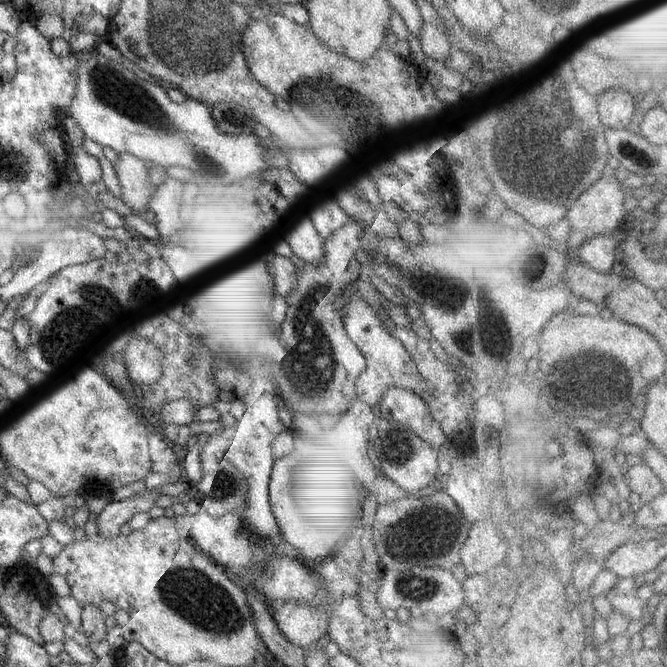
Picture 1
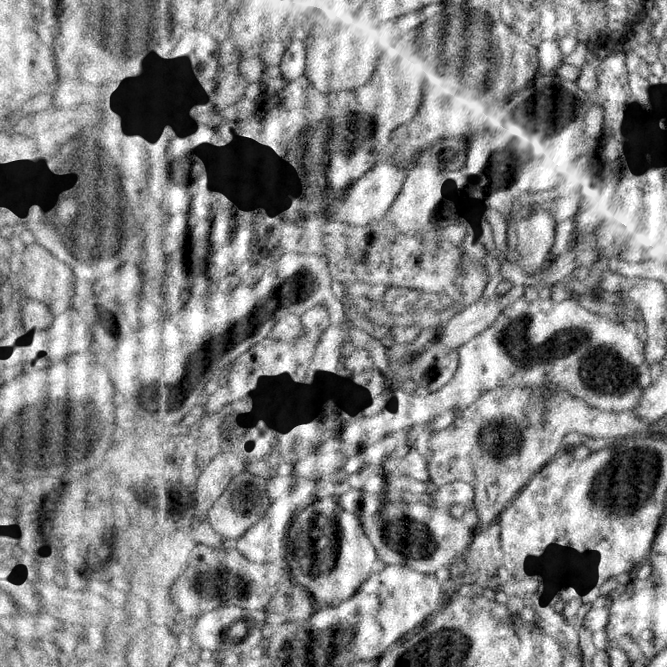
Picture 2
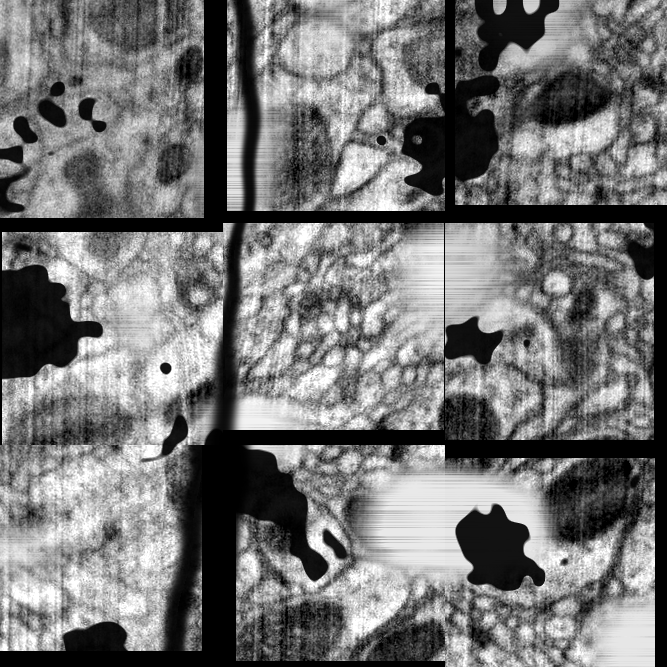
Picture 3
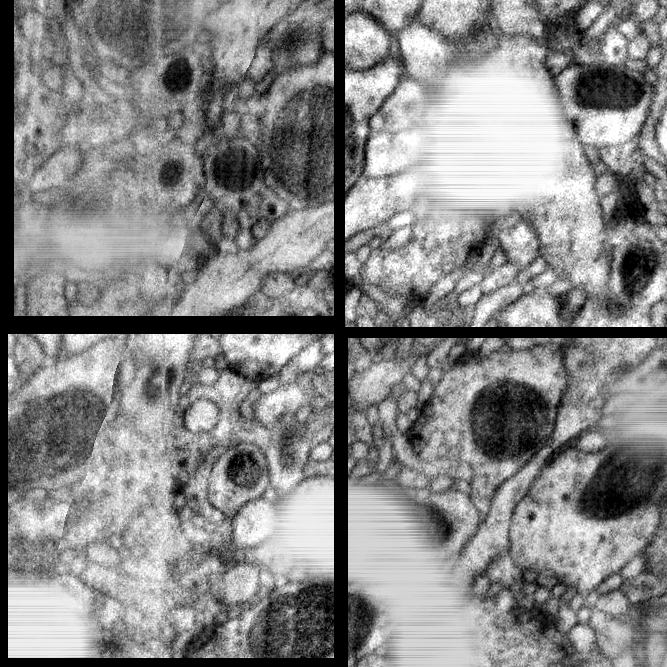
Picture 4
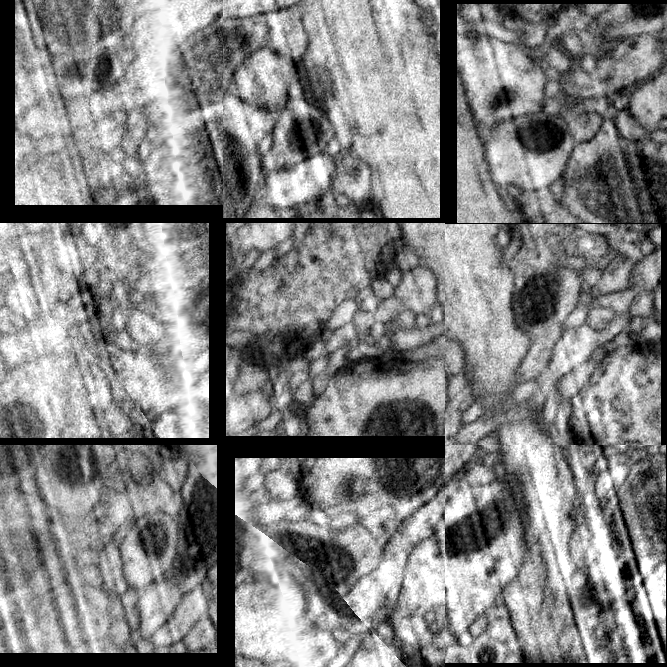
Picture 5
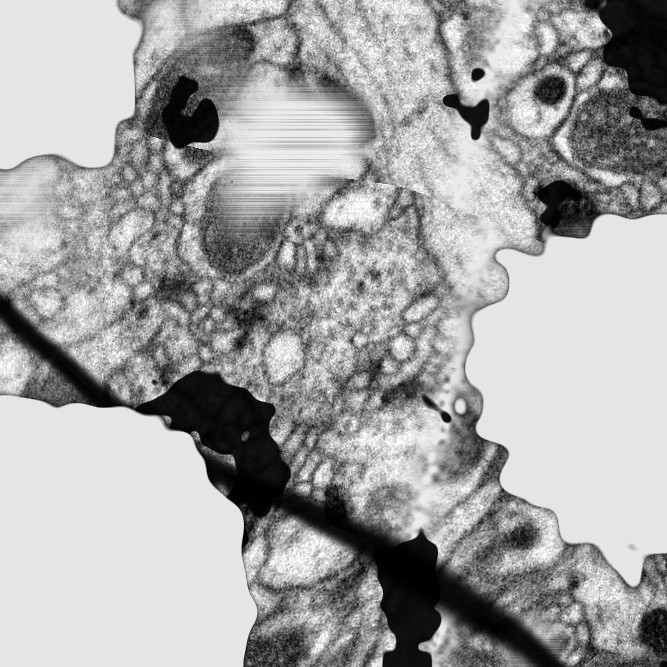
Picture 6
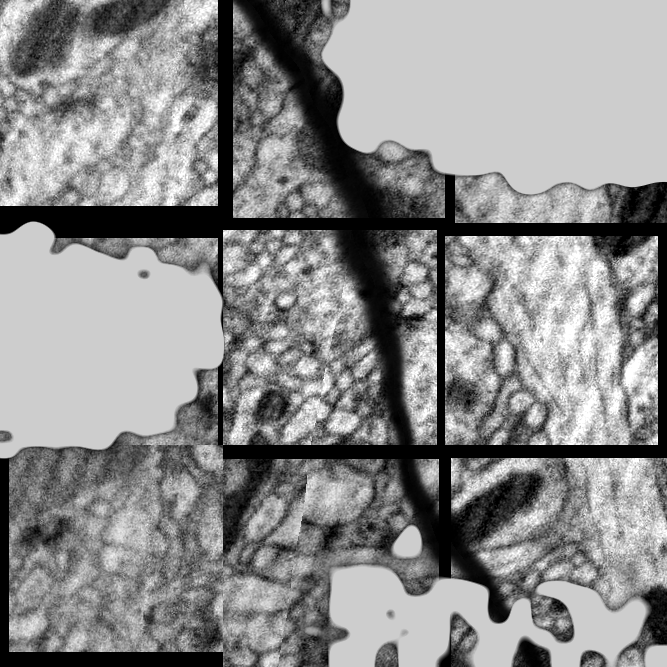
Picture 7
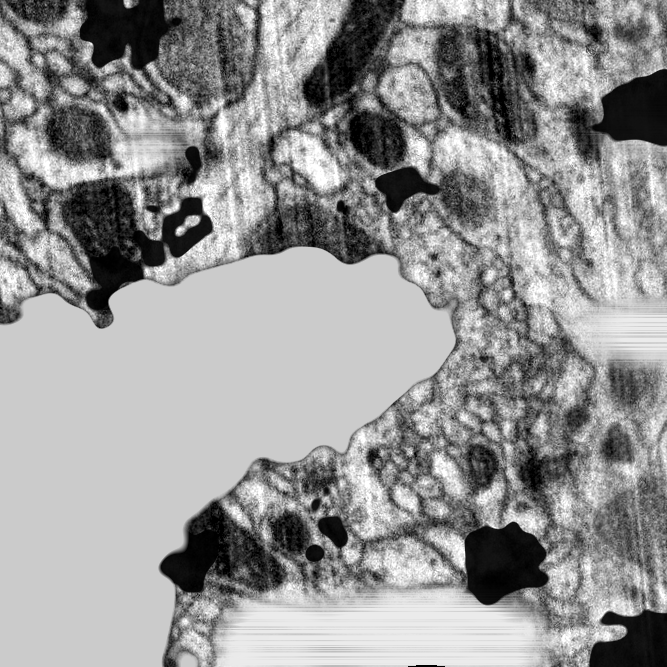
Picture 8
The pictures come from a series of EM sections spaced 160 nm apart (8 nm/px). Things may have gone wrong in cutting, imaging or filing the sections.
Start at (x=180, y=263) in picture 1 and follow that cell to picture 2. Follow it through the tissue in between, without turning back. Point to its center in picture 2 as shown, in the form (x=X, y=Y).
(x=470, y=322)

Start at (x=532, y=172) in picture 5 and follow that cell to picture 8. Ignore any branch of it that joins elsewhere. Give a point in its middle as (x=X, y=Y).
(x=129, y=114)

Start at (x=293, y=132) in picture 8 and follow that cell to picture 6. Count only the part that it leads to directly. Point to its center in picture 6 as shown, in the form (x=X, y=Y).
(x=366, y=205)

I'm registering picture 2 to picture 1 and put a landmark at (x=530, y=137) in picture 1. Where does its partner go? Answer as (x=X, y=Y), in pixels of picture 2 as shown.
(x=99, y=202)

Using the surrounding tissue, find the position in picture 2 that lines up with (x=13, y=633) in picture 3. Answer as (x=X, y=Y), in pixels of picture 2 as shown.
(x=22, y=655)

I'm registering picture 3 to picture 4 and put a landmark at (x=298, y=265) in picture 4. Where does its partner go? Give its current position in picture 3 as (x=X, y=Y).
(x=257, y=289)

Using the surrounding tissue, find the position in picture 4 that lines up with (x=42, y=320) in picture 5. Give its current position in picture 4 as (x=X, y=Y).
(x=115, y=287)

